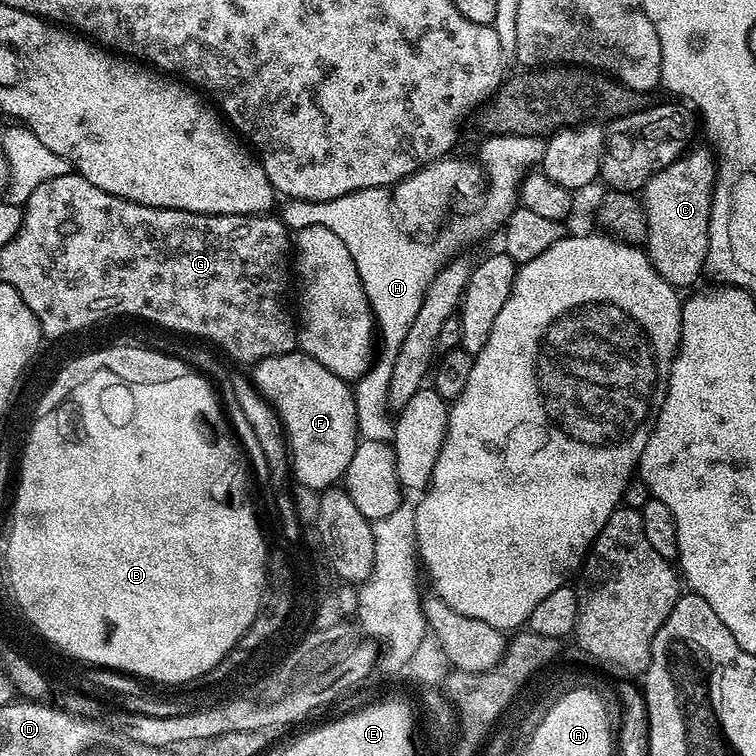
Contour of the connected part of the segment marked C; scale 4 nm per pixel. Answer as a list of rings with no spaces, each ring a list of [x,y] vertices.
[[[694,148],[651,176],[642,189],[648,223],[647,254],[662,278],[677,290],[691,289],[691,284],[705,275],[708,231],[714,224],[712,200],[716,196],[716,157],[709,149],[707,152],[704,148]]]

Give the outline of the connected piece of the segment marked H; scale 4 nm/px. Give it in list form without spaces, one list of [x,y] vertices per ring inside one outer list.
[[[489,135],[485,140],[488,141],[481,146],[478,156],[478,163],[486,177],[486,191],[479,205],[481,208],[473,216],[464,216],[454,222],[452,220],[432,240],[433,244],[423,244],[423,239],[413,238],[398,227],[388,188],[358,190],[326,202],[289,199],[285,203],[288,205],[282,211],[282,219],[290,230],[326,226],[326,230],[334,230],[334,234],[346,242],[346,250],[350,250],[354,258],[358,278],[372,307],[380,343],[378,355],[373,359],[371,368],[354,384],[356,431],[363,439],[378,442],[392,439],[394,416],[388,407],[390,374],[394,370],[398,346],[402,346],[402,338],[406,338],[406,330],[410,330],[410,322],[414,322],[430,282],[434,282],[440,269],[451,257],[464,250],[471,240],[480,240],[490,235],[495,228],[496,231],[503,229],[510,214],[518,206],[520,184],[524,177],[544,159],[545,141],[540,138]]]

